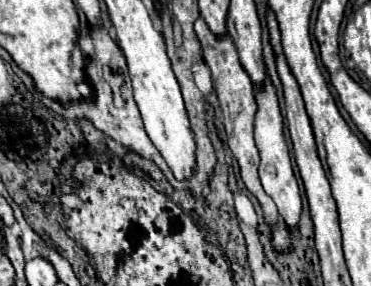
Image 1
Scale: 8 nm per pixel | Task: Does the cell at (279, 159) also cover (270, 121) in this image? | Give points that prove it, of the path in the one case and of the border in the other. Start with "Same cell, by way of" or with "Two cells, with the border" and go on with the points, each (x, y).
Same cell, by way of (276, 140)

